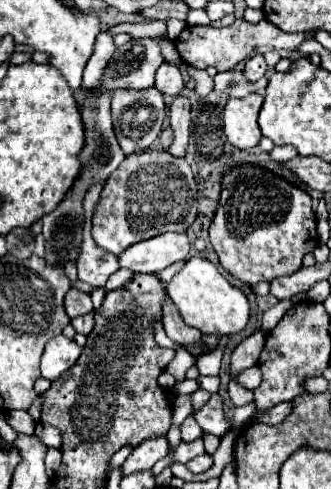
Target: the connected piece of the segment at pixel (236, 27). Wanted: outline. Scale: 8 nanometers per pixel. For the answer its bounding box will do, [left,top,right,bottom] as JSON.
[175,19,313,71]

